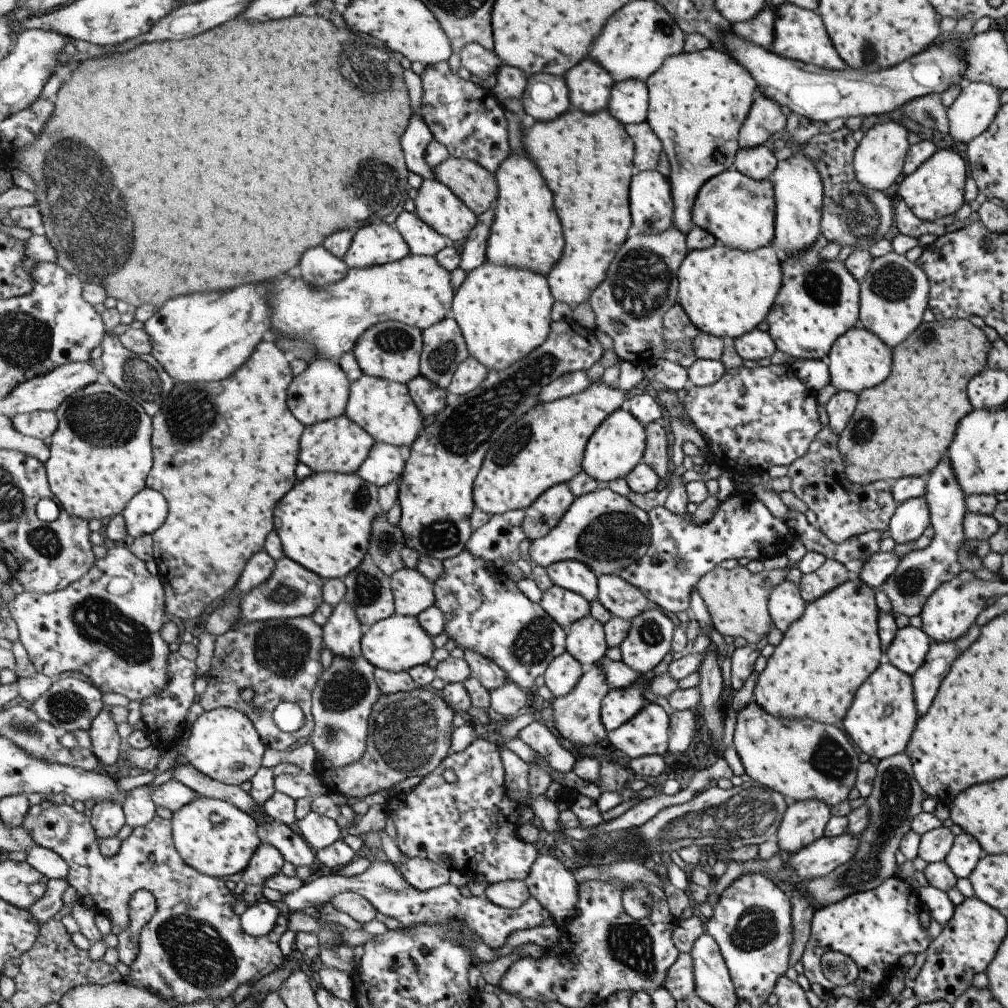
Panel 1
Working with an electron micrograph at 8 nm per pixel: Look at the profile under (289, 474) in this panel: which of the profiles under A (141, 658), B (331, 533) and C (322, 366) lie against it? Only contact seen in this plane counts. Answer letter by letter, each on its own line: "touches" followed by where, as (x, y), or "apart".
A: touches (165, 593)
B: touches (279, 503)
C: touches (290, 408)

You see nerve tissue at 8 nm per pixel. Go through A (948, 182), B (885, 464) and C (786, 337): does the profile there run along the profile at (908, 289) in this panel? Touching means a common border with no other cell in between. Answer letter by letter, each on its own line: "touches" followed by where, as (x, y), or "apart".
A: apart
B: touches (907, 336)
C: touches (858, 303)

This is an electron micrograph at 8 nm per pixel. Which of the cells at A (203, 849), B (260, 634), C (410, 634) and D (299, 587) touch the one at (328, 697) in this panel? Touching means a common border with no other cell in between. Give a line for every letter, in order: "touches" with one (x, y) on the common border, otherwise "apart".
A: apart
B: touches (311, 704)
C: touches (368, 660)
D: apart

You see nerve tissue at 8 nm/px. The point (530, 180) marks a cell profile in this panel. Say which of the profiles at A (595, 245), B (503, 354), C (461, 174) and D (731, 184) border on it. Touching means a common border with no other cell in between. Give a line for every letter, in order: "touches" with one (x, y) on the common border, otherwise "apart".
A: touches (555, 206)
B: touches (517, 267)
C: touches (499, 188)
D: apart

